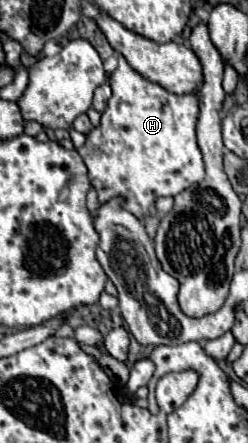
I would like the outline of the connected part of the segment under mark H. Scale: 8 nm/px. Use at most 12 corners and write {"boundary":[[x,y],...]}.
{"boundary":[[122,55],[98,133],[78,153],[100,203],[204,179],[198,97],[168,93]]}

